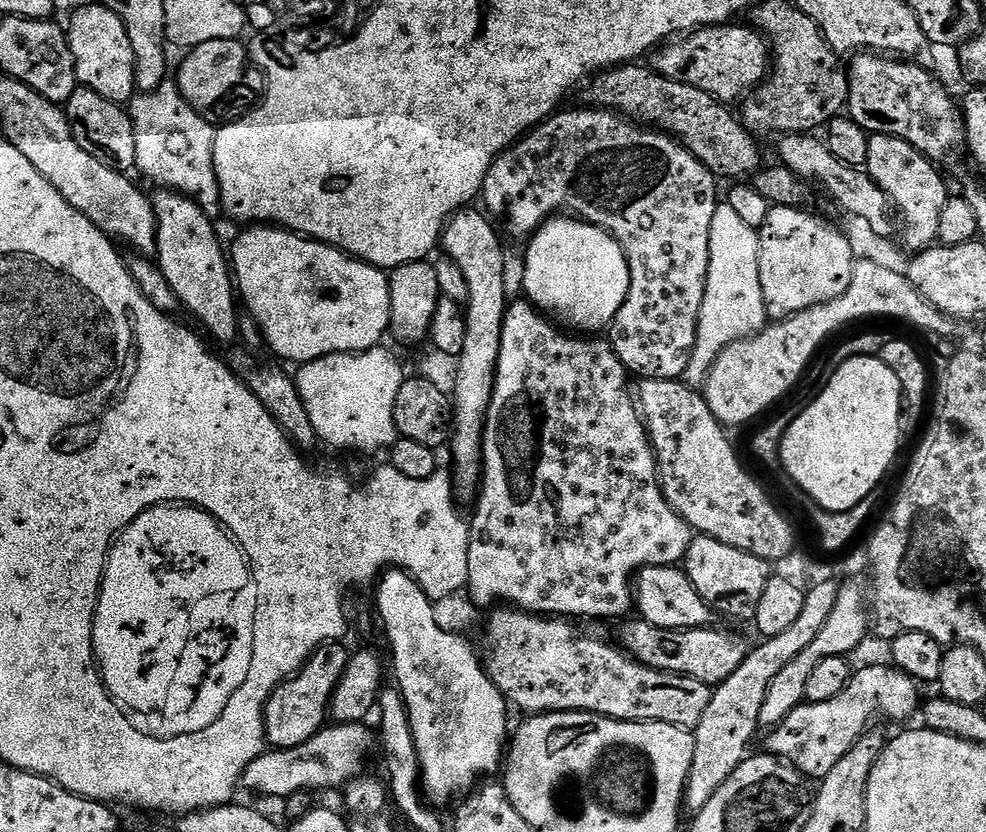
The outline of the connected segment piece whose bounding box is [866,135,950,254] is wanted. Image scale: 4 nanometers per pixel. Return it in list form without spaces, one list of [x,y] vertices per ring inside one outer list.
[[[869,135],[866,171],[873,182],[892,200],[893,209],[904,219],[898,236],[908,254],[923,252],[937,243],[938,218],[946,206],[950,189],[944,185],[933,161],[928,160],[914,146],[896,136]]]

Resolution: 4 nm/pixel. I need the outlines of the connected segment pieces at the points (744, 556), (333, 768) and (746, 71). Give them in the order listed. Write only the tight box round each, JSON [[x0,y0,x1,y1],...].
[[682,535,774,621],[243,723,374,798],[650,22,770,102]]

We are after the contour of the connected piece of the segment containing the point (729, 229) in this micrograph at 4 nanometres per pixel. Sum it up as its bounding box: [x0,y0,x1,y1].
[687,202,769,385]

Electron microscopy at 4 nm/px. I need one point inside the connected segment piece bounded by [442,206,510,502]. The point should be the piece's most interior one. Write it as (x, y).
(470, 239)

